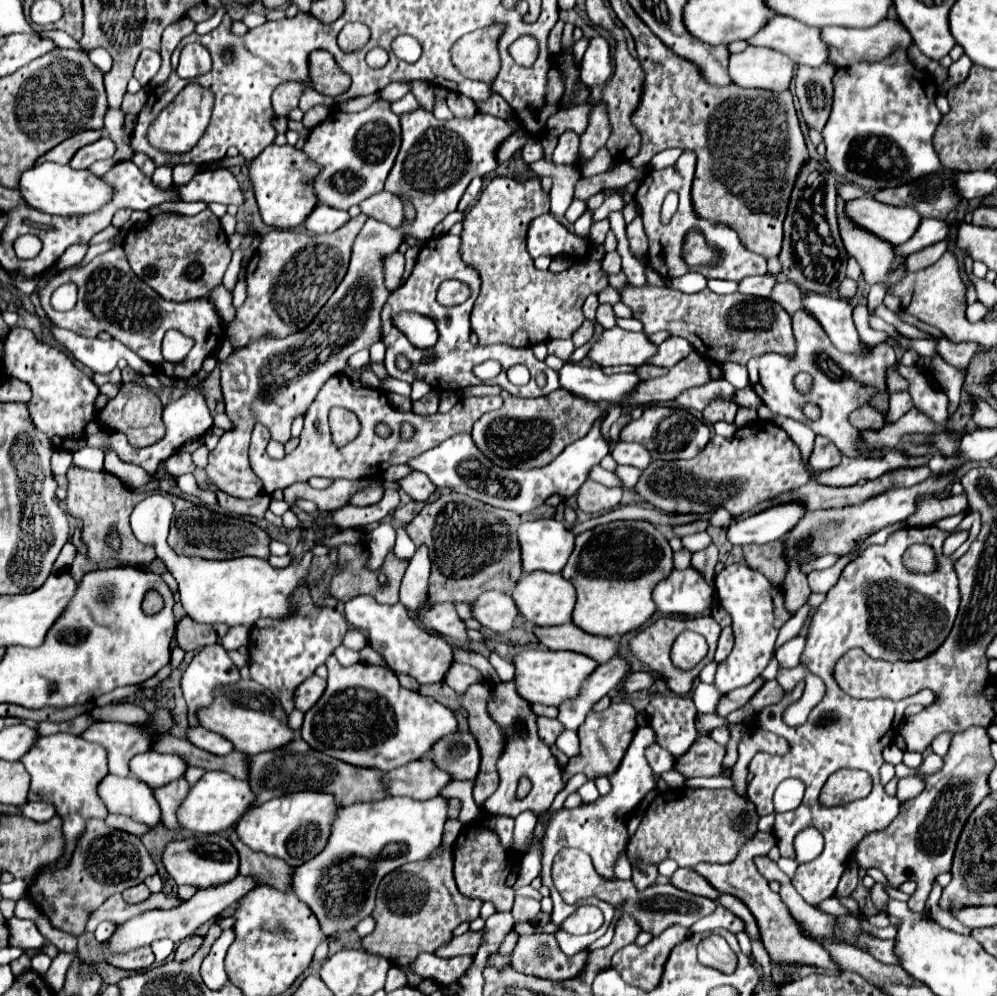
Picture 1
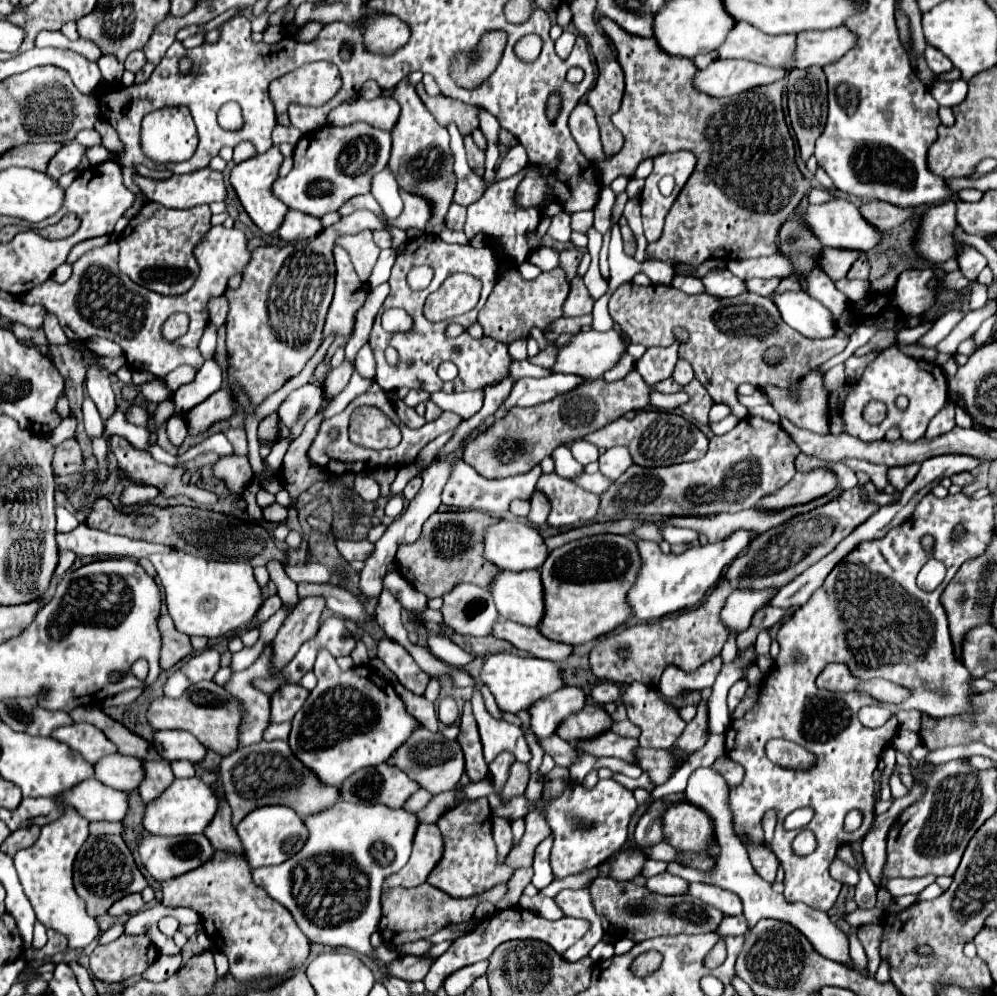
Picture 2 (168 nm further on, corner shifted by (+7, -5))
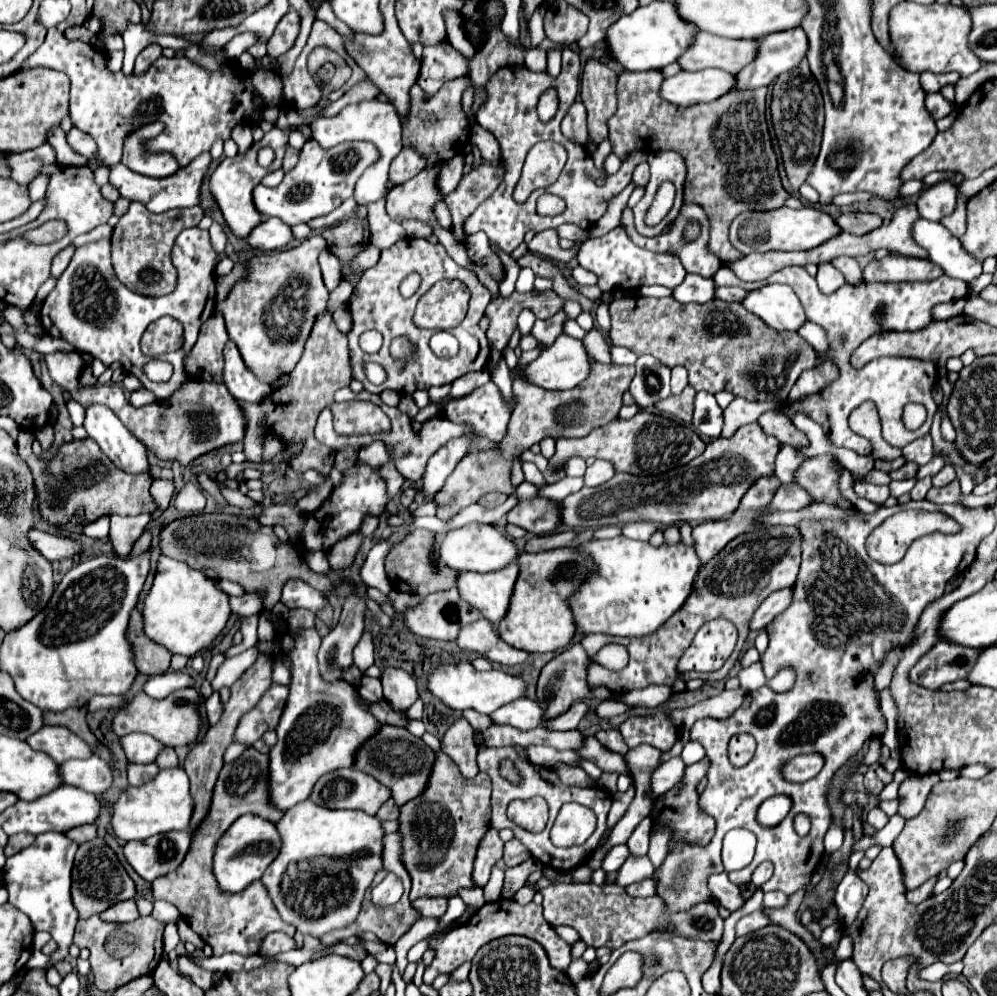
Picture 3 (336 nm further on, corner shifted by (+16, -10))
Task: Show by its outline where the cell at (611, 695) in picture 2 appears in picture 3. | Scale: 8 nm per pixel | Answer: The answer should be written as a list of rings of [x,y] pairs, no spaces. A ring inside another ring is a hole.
[[[578,701],[568,711],[564,711],[564,715],[558,715],[556,719],[544,721],[544,727],[548,731],[570,731],[570,729],[576,729],[580,719],[586,715],[586,711],[588,711],[588,705]]]

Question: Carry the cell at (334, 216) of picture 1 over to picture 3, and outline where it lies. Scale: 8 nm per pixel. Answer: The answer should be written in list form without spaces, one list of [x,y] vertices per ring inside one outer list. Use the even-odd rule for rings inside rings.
[[[264,219],[254,231],[246,237],[246,243],[252,249],[260,251],[276,251],[286,249],[292,243],[292,231],[286,223],[280,223],[280,219]]]

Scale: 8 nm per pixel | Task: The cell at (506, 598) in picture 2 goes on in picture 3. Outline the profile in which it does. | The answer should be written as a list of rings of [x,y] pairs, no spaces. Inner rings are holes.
[[[510,563],[510,567],[492,573],[462,571],[458,573],[456,587],[466,603],[472,603],[490,623],[498,623],[508,611],[516,577],[518,563]]]

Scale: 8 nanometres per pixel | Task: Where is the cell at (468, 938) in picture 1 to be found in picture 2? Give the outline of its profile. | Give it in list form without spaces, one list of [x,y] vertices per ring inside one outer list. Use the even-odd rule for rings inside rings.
[[[399,956],[397,960],[389,962],[389,972],[397,978],[405,980],[423,980],[431,964],[435,962],[433,956]]]

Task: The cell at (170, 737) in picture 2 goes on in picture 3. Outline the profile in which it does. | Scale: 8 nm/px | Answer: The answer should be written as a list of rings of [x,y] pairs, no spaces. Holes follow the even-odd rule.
[[[144,733],[124,735],[120,737],[120,743],[128,761],[132,763],[152,763],[156,761],[156,755],[164,749],[162,743],[152,739],[152,735],[144,735]]]

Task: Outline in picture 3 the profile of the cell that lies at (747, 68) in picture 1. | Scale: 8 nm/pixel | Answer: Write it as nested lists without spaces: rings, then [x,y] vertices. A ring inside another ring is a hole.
[[[704,69],[696,73],[680,71],[678,75],[664,79],[660,87],[660,97],[668,103],[692,107],[730,93],[734,83],[736,79],[730,73],[718,69]]]

